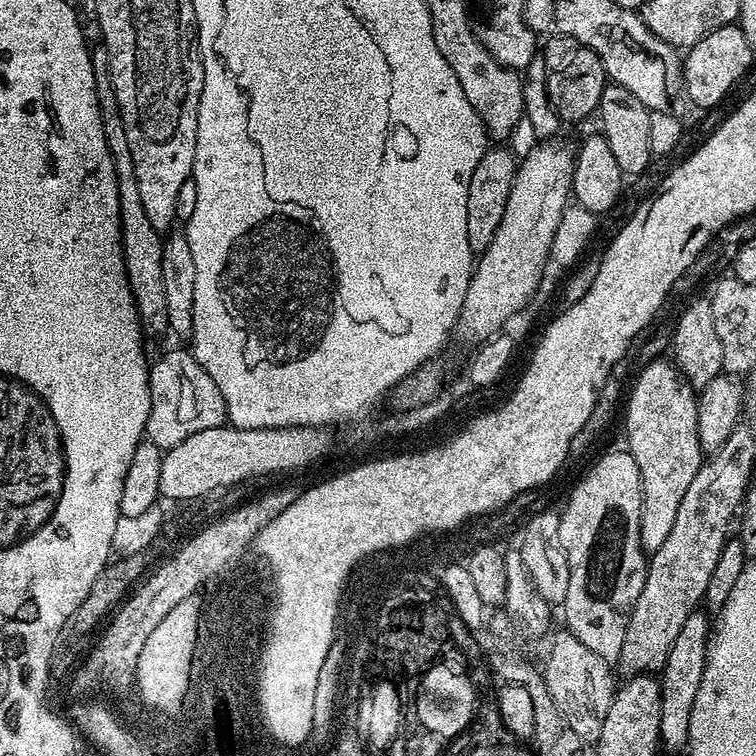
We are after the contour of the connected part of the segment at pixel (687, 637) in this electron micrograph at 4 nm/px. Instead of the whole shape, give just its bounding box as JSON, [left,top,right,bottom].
[658,610,710,753]

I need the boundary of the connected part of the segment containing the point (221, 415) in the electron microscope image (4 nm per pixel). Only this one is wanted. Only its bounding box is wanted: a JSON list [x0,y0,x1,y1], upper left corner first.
[146,351,227,450]

